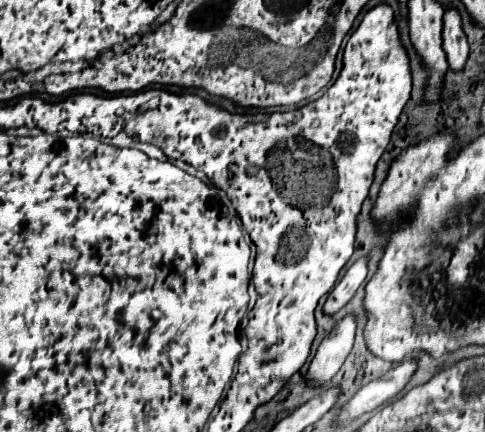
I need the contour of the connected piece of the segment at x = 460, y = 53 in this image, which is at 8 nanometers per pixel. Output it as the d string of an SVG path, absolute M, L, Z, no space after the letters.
M446 10L444 12L444 52L448 56L450 70L460 72L468 60L468 42L462 32L462 20L456 10Z

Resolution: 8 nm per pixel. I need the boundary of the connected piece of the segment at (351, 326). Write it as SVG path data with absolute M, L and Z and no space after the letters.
M346 314L336 324L336 328L332 328L332 332L322 340L308 370L308 378L314 380L314 384L322 386L334 378L334 374L338 372L338 368L344 364L346 356L352 350L356 328L358 328L356 316Z

